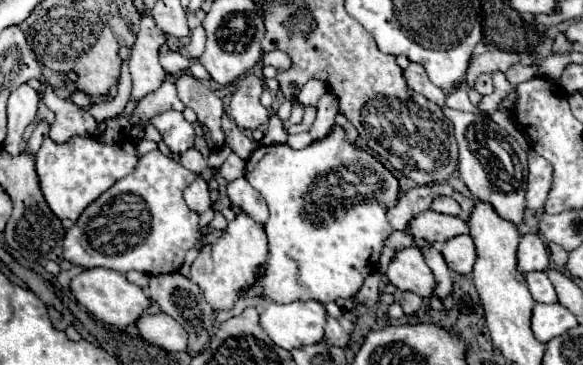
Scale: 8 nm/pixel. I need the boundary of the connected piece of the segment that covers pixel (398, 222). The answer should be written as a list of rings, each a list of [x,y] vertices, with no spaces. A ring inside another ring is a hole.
[[[442,183],[442,185],[422,185],[422,187],[414,187],[412,191],[408,193],[400,193],[400,199],[398,199],[398,205],[388,209],[388,221],[392,225],[392,229],[396,231],[404,231],[408,227],[408,221],[416,219],[420,213],[428,211],[432,201],[436,197],[442,197],[442,195],[448,195],[452,199],[456,199],[464,211],[464,217],[470,217],[472,215],[472,209],[474,209],[474,199],[470,197],[464,197],[460,193],[456,193],[448,183]]]

